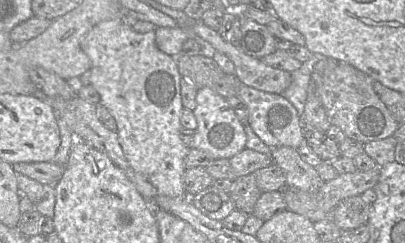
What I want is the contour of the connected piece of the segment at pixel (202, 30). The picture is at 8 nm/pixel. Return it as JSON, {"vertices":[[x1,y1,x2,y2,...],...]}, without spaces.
{"vertices":[[194,22,192,30,234,63,235,74,243,84,274,94,282,94,290,85,289,72,269,66,262,60,247,55,239,45,225,41,216,30,203,22]]}

